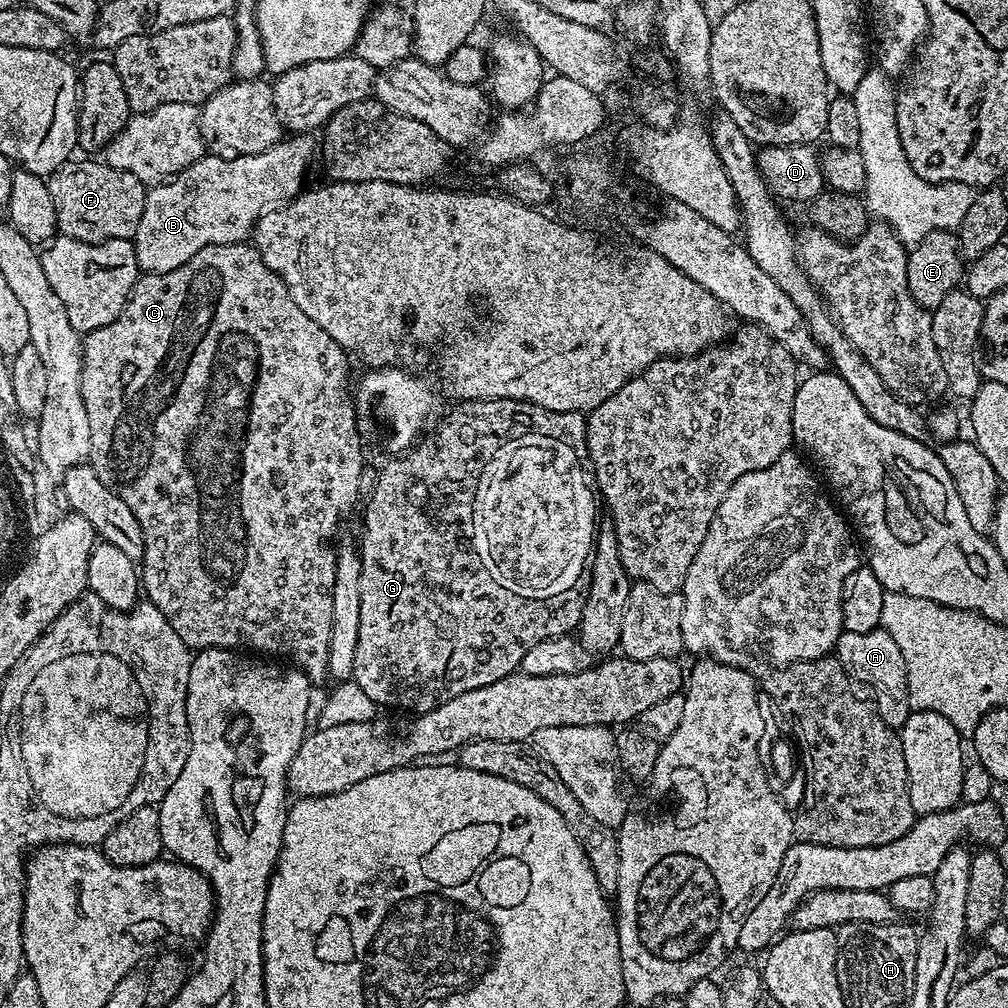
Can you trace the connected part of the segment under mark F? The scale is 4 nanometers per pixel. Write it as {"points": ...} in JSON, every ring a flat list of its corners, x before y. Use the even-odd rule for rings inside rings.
{"points":[[69,159,47,177,50,198,54,198,57,229,71,240,80,240,84,244,132,240,138,230,138,222,142,222,146,186,134,178,134,174,118,170,99,159,76,159]]}

